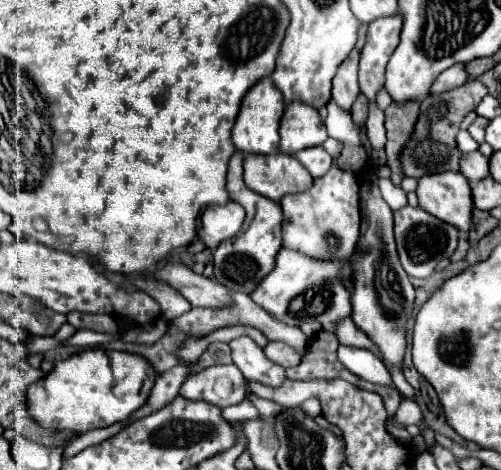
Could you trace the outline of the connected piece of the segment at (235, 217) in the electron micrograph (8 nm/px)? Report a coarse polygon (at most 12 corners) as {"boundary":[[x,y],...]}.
{"boundary":[[208,207],[198,237],[208,247],[238,235],[244,207]]}

